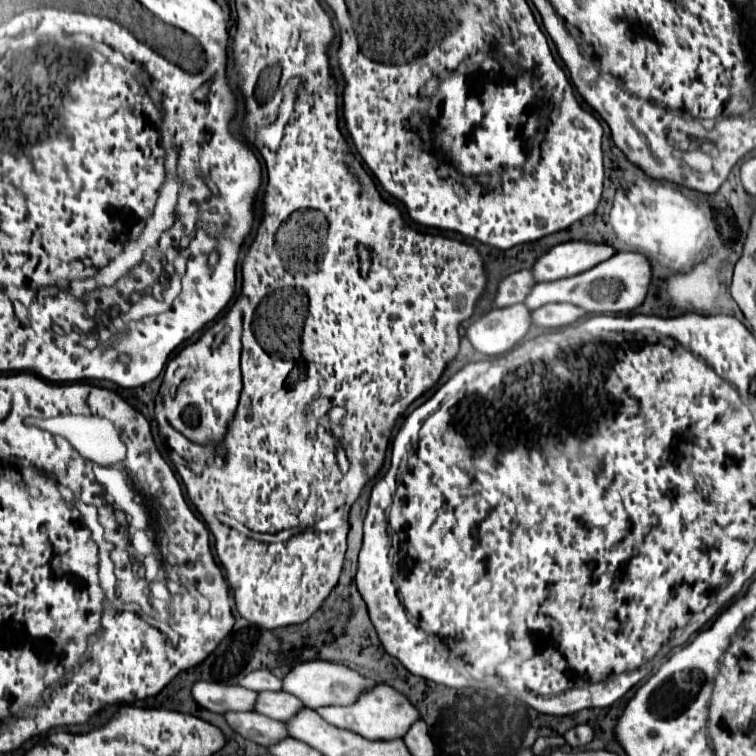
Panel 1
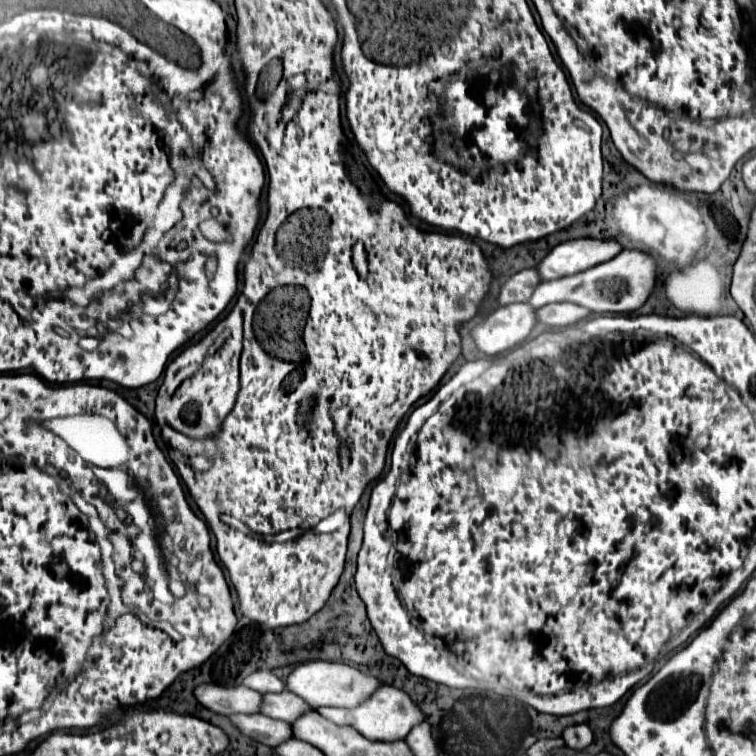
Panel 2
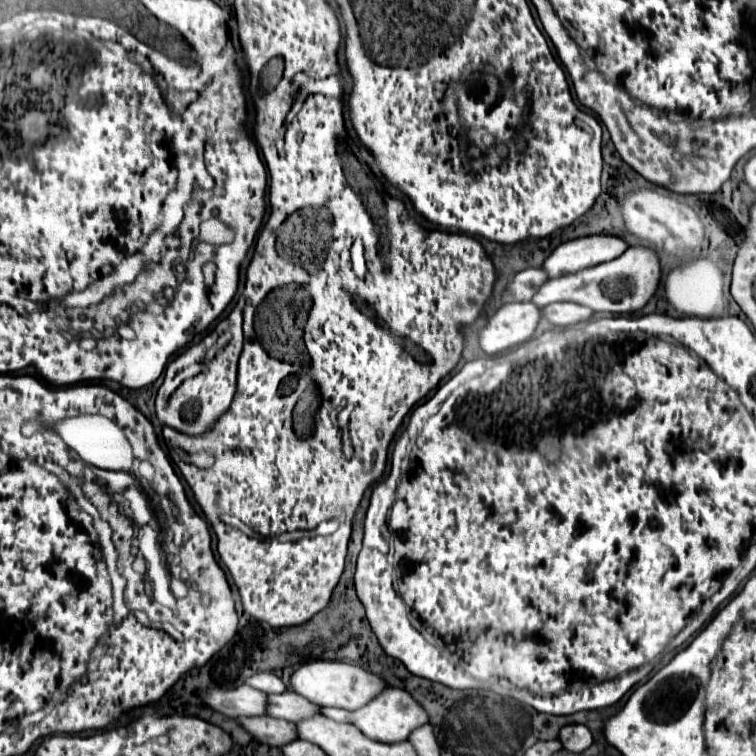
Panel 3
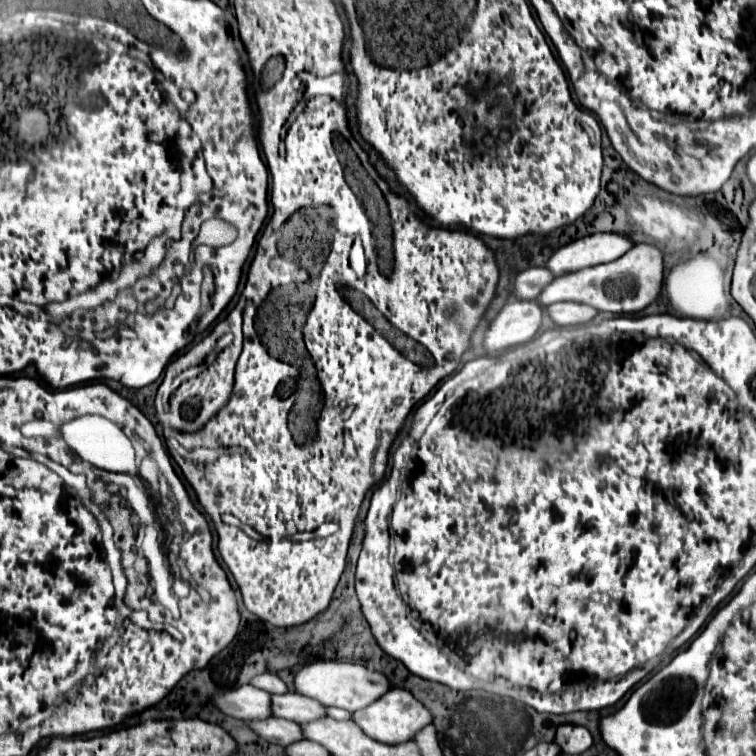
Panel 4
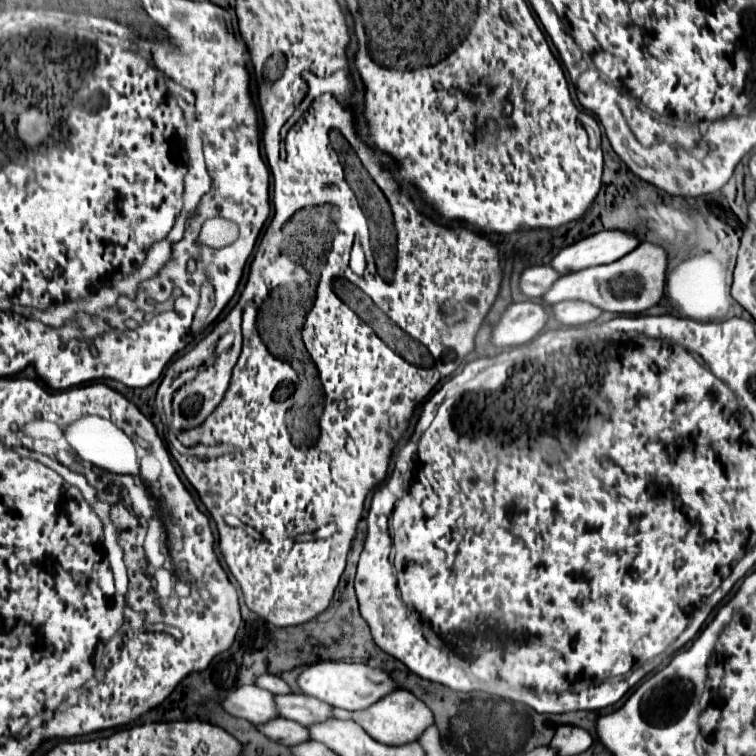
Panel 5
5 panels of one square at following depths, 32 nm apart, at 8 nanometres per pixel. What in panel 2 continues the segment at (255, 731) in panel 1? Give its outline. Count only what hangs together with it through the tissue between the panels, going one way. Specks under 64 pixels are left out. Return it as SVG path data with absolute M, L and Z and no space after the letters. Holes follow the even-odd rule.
M240 714L240 716L230 716L230 720L232 720L234 726L240 728L242 734L246 734L252 740L256 740L260 744L266 744L270 748L276 748L284 740L292 738L290 724L274 720L274 718L268 718L264 714L258 714L258 716Z

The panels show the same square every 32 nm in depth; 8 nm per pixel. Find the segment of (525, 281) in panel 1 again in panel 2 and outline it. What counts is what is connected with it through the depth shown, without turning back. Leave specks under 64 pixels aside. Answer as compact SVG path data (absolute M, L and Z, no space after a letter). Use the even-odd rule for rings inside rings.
M530 268L530 270L520 270L518 274L514 274L504 286L502 286L502 292L500 292L500 298L498 302L504 306L504 304L512 304L512 302L526 302L534 288L542 282L538 270Z

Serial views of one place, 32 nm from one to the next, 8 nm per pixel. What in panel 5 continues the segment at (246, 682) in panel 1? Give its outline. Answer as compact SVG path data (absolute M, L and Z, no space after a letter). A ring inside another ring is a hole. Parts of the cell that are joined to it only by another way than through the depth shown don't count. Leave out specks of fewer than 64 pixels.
M264 674L264 676L260 676L260 678L256 680L256 684L258 684L260 688L264 688L264 690L270 690L272 694L288 694L288 692L292 692L290 686L288 686L282 678L272 676L272 674Z

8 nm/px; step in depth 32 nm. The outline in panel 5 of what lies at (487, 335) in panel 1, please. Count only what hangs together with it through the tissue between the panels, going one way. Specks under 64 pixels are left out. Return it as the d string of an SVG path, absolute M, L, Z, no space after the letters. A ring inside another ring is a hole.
M514 302L496 324L490 342L494 346L520 346L538 336L550 318L550 308L540 302Z

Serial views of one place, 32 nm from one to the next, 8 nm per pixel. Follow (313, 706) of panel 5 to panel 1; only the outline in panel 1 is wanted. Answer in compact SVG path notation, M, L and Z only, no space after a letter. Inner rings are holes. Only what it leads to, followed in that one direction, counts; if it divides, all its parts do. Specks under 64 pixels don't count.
M260 692L258 704L256 704L256 710L260 714L282 722L294 718L296 712L300 712L302 708L304 704L288 692Z

